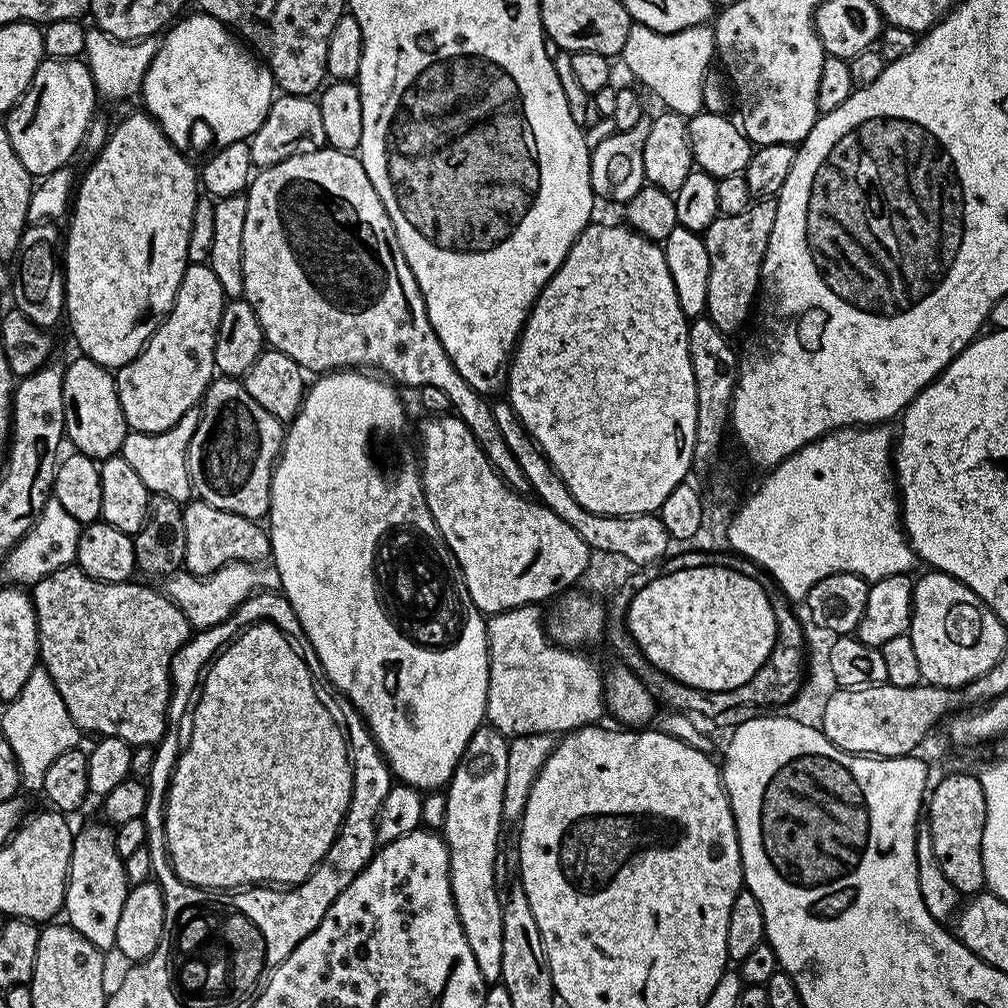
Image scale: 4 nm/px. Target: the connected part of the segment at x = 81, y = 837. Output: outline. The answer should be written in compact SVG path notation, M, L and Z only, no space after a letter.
M99 823L86 825L72 837L68 885L62 912L66 922L75 932L82 934L86 942L95 948L107 950L116 946L118 917L122 914L122 902L126 902L130 885L124 869L124 857L116 849L115 831L107 823Z

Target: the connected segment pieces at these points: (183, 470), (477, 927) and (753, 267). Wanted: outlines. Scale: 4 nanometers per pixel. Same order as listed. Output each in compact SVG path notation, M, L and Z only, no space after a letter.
M199 407L186 410L174 426L165 432L133 432L129 431L128 436L124 439L124 445L119 450L119 455L130 462L132 469L138 473L138 478L148 487L149 493L174 498L184 506L193 499L192 479L188 473L188 447L190 438L194 438L194 430L198 430L200 421Z
M482 726L466 742L466 750L448 780L445 793L445 820L442 827L444 845L448 848L450 862L450 890L454 898L454 906L458 910L458 919L466 934L466 942L470 942L470 950L474 950L474 962L478 962L478 970L482 970L485 982L499 981L502 974L502 910L504 905L498 895L495 876L498 873L498 857L501 855L500 827L506 824L502 802L506 798L506 765L508 757L509 737L502 735L497 728Z
M760 198L749 203L748 208L742 210L742 214L717 215L715 222L702 233L706 254L710 254L710 286L708 287L706 315L722 333L733 334L732 332L738 331L747 320L749 323L750 317L753 315L754 305L757 303L760 290L760 267L768 249L770 234L774 230L775 217L775 199Z

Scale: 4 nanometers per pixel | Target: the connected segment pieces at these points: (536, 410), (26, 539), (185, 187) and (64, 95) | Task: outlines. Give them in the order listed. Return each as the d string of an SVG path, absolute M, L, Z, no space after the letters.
M589 223L576 239L562 266L558 266L550 282L546 282L532 311L528 313L528 320L520 331L516 350L512 353L512 362L508 365L506 399L516 411L525 432L536 441L544 457L551 462L553 470L560 475L562 482L566 482L570 494L574 494L574 498L578 498L578 502L586 506L586 510L603 516L637 516L647 512L656 514L659 513L662 502L666 502L666 494L670 494L674 486L685 483L689 479L688 472L693 471L698 402L688 345L690 320L684 315L682 306L678 306L678 290L674 290L674 278L670 278L670 266L666 266L663 247L623 223L596 223Z
M49 498L34 526L3 557L4 576L9 585L31 586L54 570L69 567L76 559L81 524L54 498Z
M137 110L133 116L128 116L120 125L111 129L108 141L104 148L91 161L88 173L82 176L78 187L74 192L74 203L70 208L70 221L68 232L66 228L66 243L62 248L62 271L64 273L64 302L66 305L66 321L72 327L72 336L76 344L81 348L87 359L98 362L109 370L121 368L129 364L134 357L139 356L145 344L156 332L156 327L172 309L172 303L178 290L178 282L182 282L182 274L188 267L188 239L190 238L190 226L194 218L196 201L198 199L198 172L190 161L184 157L181 149L175 148L166 138L166 134L158 127L156 121L143 111Z
M83 59L40 61L38 70L23 98L6 116L10 146L18 154L18 162L34 178L54 174L65 167L72 155L80 152L90 122L97 115L98 93L94 78Z

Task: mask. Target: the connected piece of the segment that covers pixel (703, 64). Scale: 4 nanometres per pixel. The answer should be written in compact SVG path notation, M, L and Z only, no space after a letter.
M633 23L620 55L629 72L663 103L667 111L691 118L704 108L704 80L715 57L715 29L708 24L662 33Z

